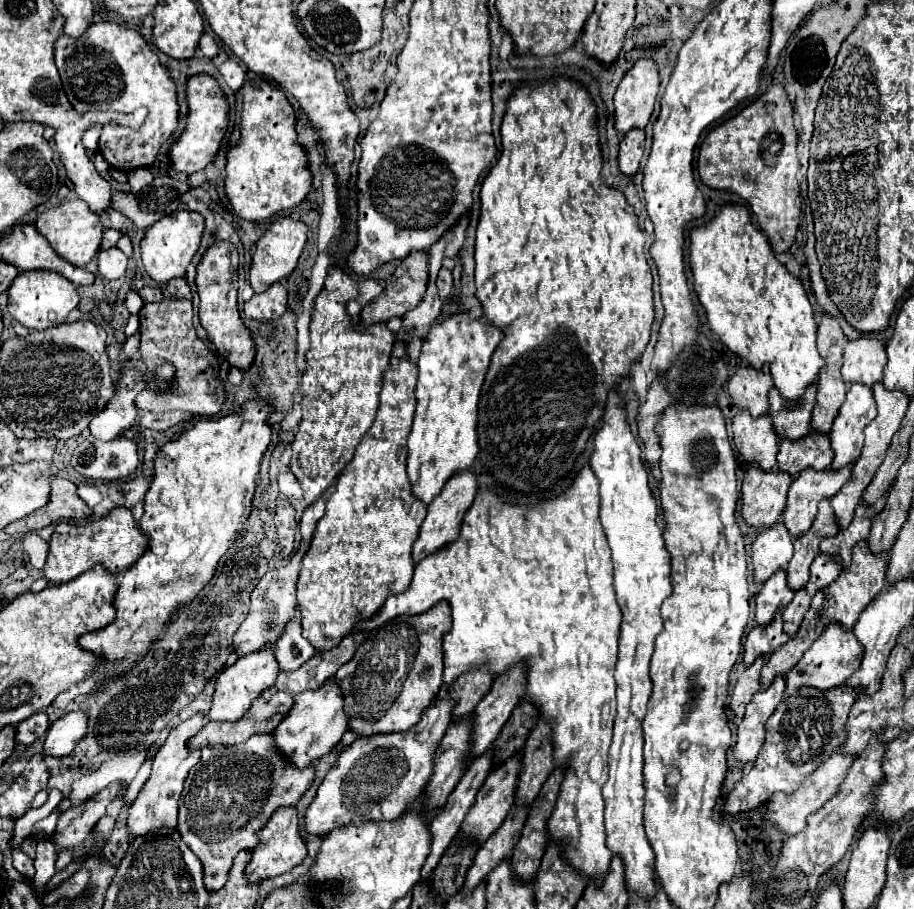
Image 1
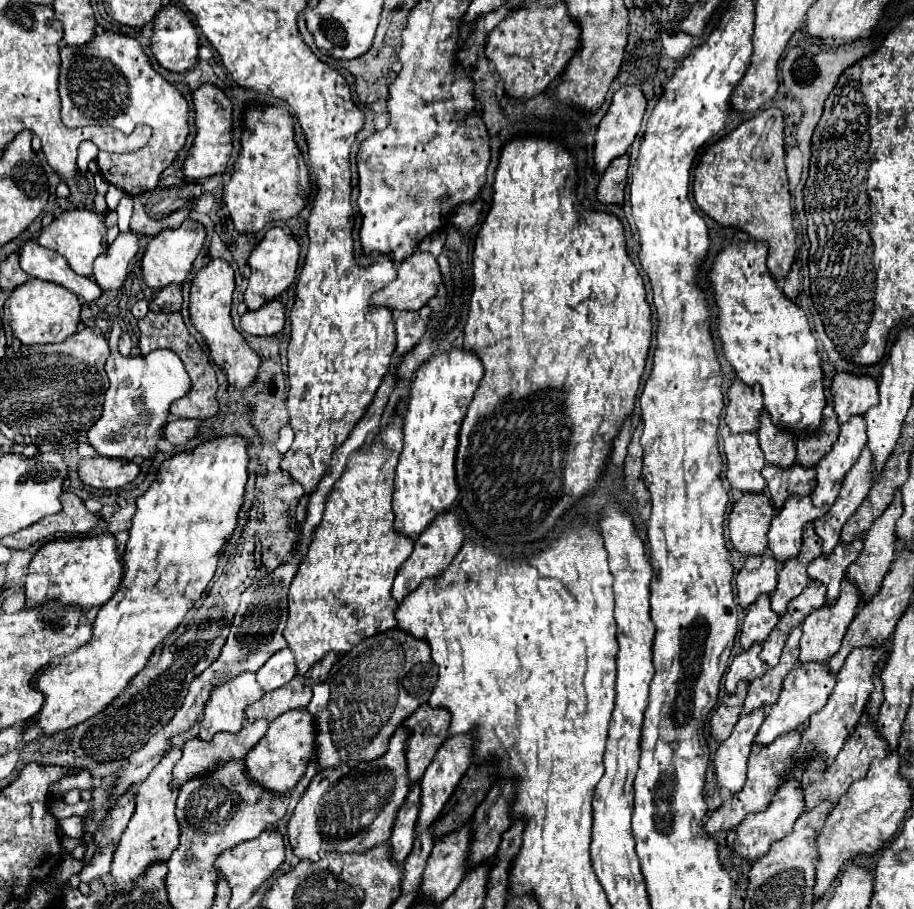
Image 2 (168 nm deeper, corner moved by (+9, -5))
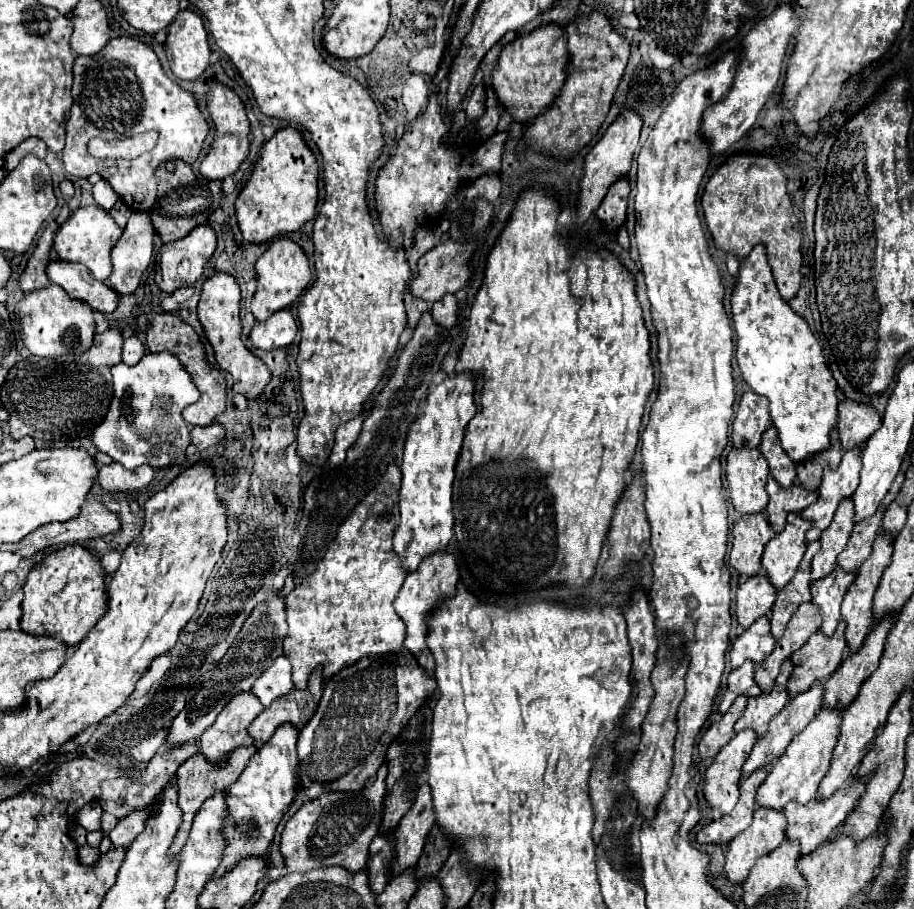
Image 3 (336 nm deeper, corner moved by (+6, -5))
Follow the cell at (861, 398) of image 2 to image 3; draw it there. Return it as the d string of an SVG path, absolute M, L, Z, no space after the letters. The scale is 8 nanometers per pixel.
M842 399L838 405L838 431L840 431L840 447L844 451L862 449L866 439L878 431L882 425L880 415L866 403Z

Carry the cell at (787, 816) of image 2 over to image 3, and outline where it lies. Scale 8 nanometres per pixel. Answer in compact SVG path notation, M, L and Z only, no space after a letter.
M756 809L752 825L742 831L738 837L734 837L726 851L726 877L732 883L742 883L750 871L750 867L756 863L758 857L772 853L784 837L786 817L782 811L768 811L768 809Z

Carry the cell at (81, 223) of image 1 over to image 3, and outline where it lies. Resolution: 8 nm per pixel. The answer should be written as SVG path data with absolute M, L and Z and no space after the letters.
M98 205L82 207L78 209L56 233L54 237L54 251L62 261L72 261L72 263L82 263L86 265L92 275L100 281L106 281L112 273L112 261L110 261L110 251L116 245L116 241L122 235L122 227L116 225L116 221L110 217L110 213Z

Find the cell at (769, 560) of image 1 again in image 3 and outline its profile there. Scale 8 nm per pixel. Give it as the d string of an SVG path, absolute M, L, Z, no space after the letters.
M754 575L744 581L736 591L736 619L738 625L748 629L758 617L768 615L776 601L776 591L766 583L766 575Z

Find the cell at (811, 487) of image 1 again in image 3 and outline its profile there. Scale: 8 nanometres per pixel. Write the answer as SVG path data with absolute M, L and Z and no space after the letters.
M788 515L784 531L768 541L762 555L762 567L766 569L766 577L776 591L780 591L794 577L806 551L804 533L808 529L810 523L804 523L800 515Z

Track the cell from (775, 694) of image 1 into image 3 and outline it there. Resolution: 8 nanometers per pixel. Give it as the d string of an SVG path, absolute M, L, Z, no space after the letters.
M740 731L728 745L720 749L704 777L704 799L710 807L728 815L738 801L738 781L744 761L756 743L754 731Z

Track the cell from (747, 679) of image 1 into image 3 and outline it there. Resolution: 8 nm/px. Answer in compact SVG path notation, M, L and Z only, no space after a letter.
M740 695L732 707L728 709L726 715L722 715L722 719L714 725L710 725L710 729L702 735L700 743L698 743L698 751L702 759L714 759L714 755L734 737L734 723L742 717L746 709L746 697Z

